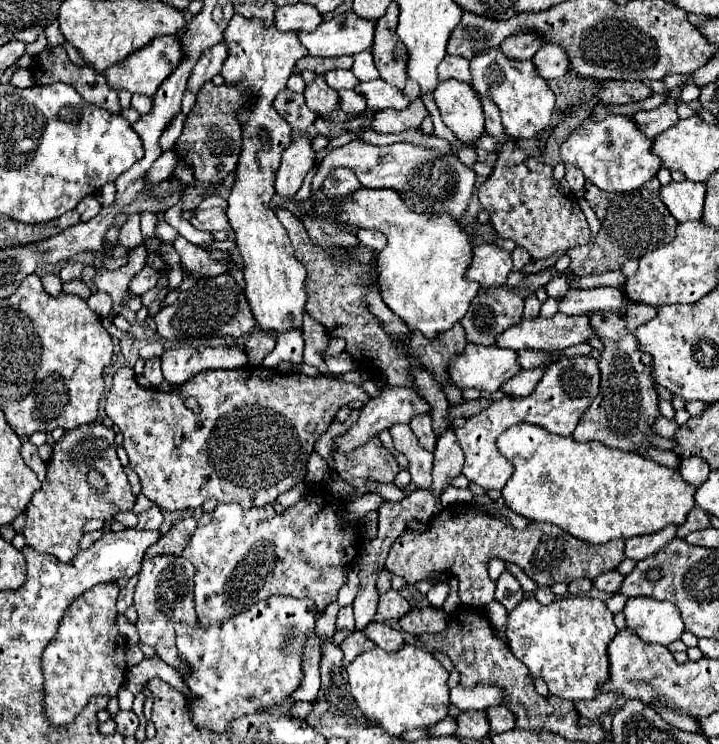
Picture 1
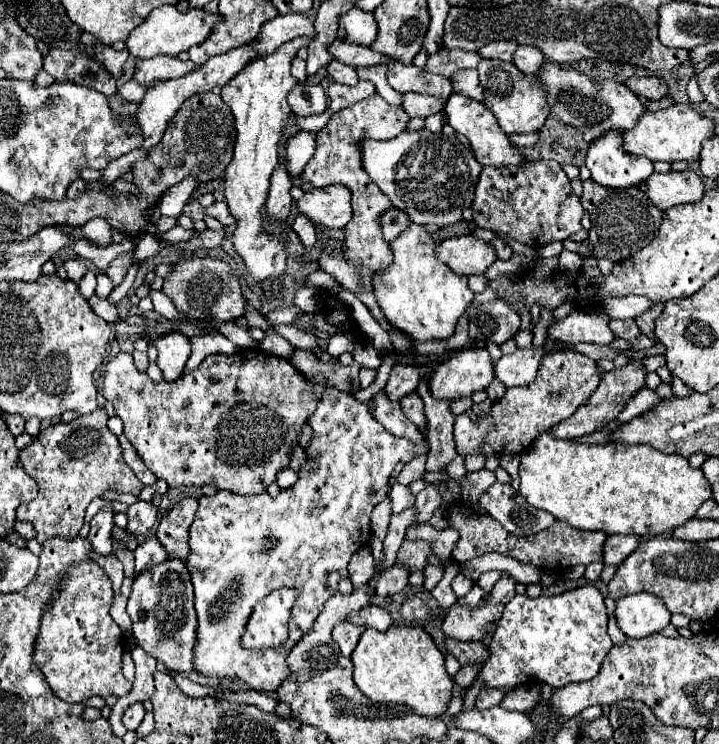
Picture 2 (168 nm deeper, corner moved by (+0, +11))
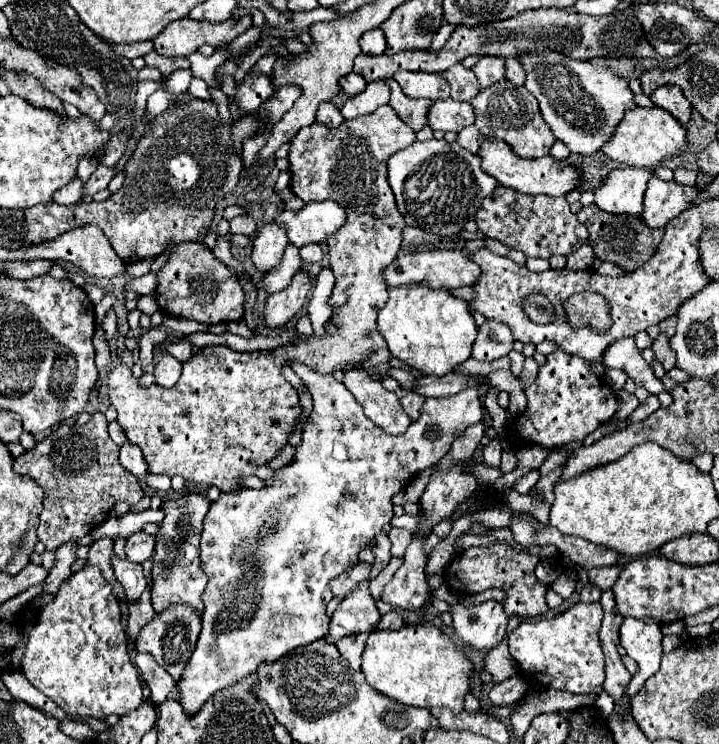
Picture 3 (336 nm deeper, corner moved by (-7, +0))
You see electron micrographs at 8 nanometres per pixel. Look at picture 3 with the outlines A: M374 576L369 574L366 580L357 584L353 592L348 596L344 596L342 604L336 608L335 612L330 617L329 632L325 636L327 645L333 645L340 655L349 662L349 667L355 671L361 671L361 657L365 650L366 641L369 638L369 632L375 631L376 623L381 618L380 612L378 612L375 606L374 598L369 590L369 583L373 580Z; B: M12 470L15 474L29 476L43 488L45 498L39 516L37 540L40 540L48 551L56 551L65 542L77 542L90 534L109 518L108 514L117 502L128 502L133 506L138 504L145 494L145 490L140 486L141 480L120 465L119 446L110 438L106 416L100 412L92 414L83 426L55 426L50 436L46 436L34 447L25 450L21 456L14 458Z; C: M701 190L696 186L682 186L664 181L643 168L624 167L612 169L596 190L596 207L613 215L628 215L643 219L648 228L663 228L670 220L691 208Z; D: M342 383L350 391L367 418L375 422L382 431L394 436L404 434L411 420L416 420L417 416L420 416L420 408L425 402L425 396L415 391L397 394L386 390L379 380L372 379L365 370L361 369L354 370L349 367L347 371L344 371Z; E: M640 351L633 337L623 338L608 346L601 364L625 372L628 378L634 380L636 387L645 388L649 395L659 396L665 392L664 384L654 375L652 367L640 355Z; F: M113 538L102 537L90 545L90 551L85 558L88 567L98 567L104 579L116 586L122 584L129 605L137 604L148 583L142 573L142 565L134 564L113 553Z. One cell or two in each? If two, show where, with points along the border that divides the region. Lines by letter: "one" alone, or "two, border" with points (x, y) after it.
A: two, border (368, 633), (361, 632), (343, 635), (334, 645)
B: one
C: two, border (653, 174), (647, 180), (643, 191), (642, 217)
D: two, border (400, 394), (398, 400), (401, 408), (411, 419)
E: one
F: two, border (113, 553), (110, 556), (110, 564), (113, 577), (117, 582)

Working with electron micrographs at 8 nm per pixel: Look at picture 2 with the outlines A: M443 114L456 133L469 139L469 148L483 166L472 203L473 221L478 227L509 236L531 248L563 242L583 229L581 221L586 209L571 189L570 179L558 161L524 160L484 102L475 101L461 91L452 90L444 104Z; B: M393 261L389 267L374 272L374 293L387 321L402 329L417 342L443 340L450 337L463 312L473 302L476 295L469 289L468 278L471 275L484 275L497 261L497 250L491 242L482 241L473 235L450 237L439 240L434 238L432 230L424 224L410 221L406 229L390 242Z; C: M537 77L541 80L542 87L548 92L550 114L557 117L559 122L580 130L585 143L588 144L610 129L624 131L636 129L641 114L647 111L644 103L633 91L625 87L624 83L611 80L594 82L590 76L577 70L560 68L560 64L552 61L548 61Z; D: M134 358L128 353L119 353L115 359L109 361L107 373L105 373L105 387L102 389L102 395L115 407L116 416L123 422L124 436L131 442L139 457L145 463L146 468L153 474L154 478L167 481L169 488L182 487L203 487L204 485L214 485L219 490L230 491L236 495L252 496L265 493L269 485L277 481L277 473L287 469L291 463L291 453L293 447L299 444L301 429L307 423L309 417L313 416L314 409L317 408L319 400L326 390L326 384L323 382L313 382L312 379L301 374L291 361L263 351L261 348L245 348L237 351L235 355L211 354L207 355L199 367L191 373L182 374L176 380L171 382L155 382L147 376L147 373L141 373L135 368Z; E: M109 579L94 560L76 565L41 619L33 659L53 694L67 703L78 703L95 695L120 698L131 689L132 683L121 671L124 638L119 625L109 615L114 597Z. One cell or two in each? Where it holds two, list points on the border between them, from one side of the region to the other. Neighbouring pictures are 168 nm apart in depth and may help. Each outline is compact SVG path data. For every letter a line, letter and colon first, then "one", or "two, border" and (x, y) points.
A: two, border (523, 159), (519, 164), (483, 166)
B: two, border (442, 240), (435, 250), (437, 256), (459, 275), (466, 277)
C: one
D: one
E: one

